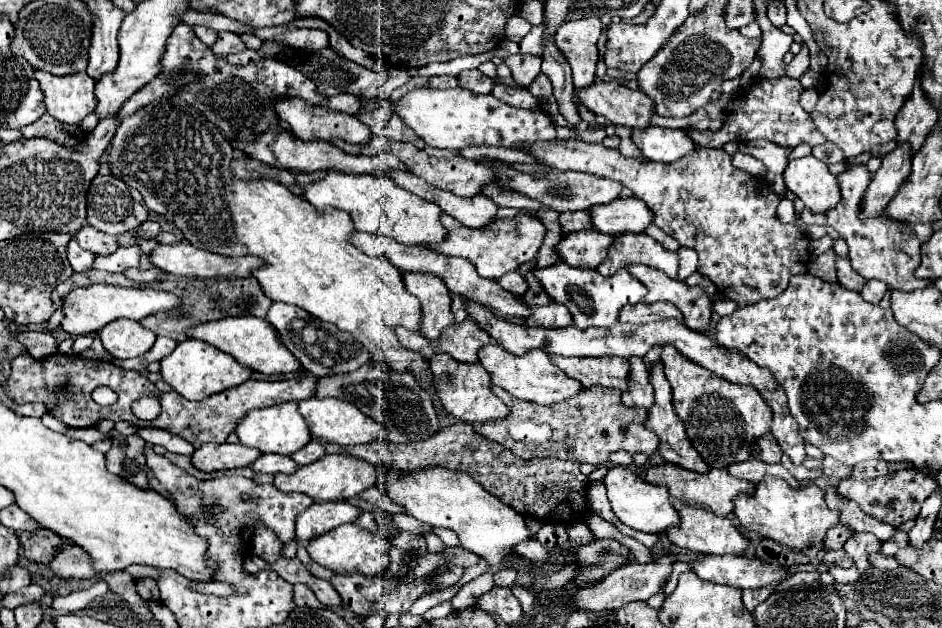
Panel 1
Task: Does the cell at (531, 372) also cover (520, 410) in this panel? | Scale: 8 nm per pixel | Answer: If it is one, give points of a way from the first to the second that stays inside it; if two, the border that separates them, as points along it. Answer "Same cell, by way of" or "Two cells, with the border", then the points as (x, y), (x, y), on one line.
Two cells, with the border (492, 385), (500, 386), (515, 398), (546, 407), (561, 403), (563, 400), (573, 399), (575, 396), (581, 395), (584, 389)

